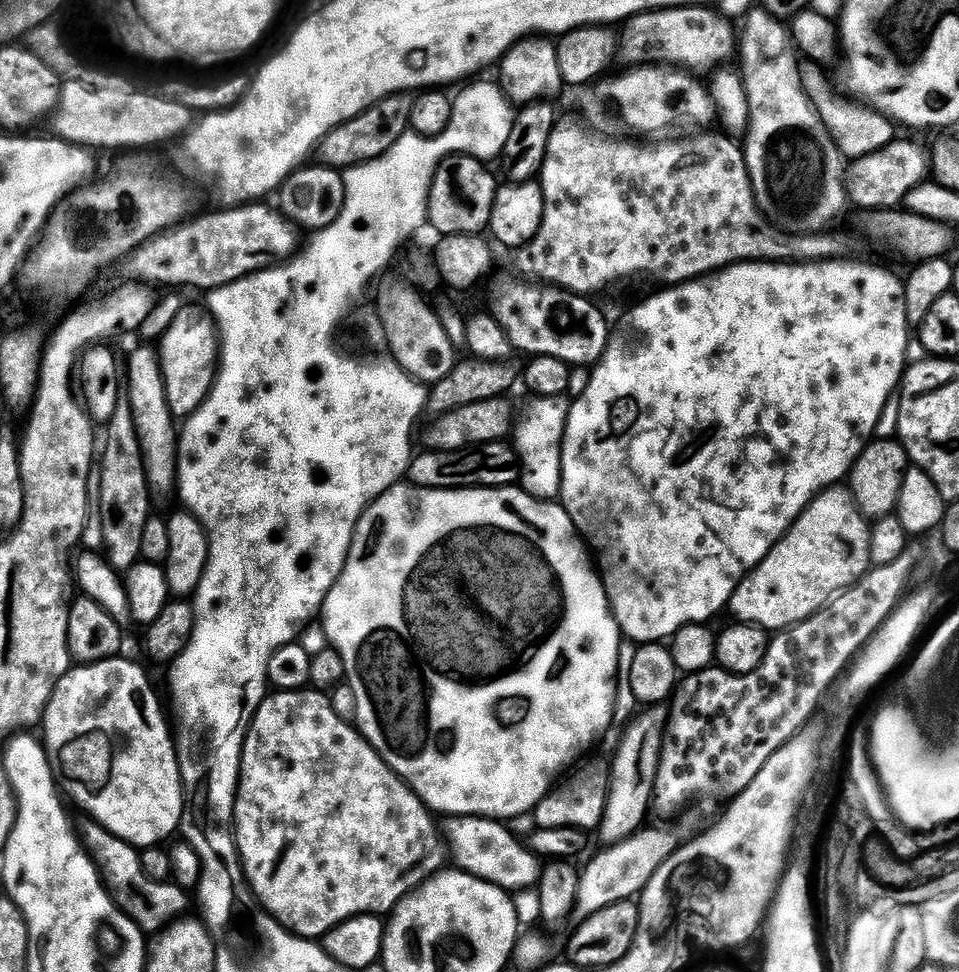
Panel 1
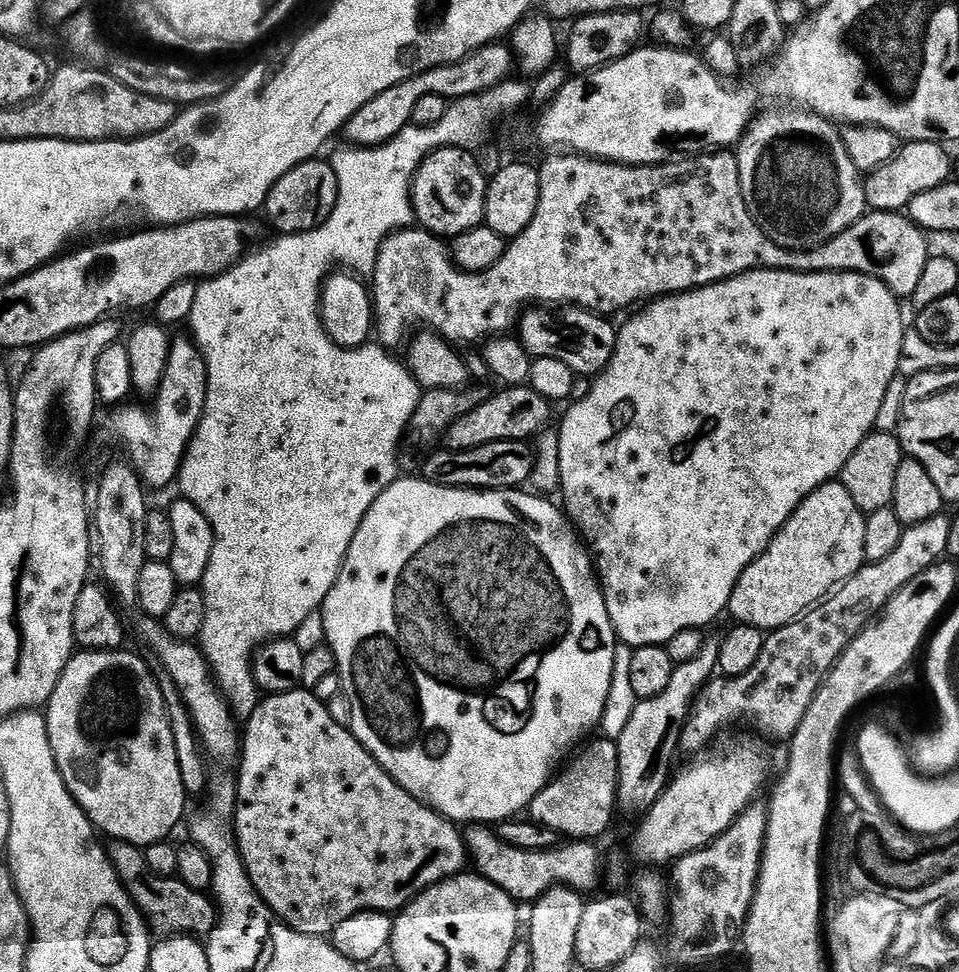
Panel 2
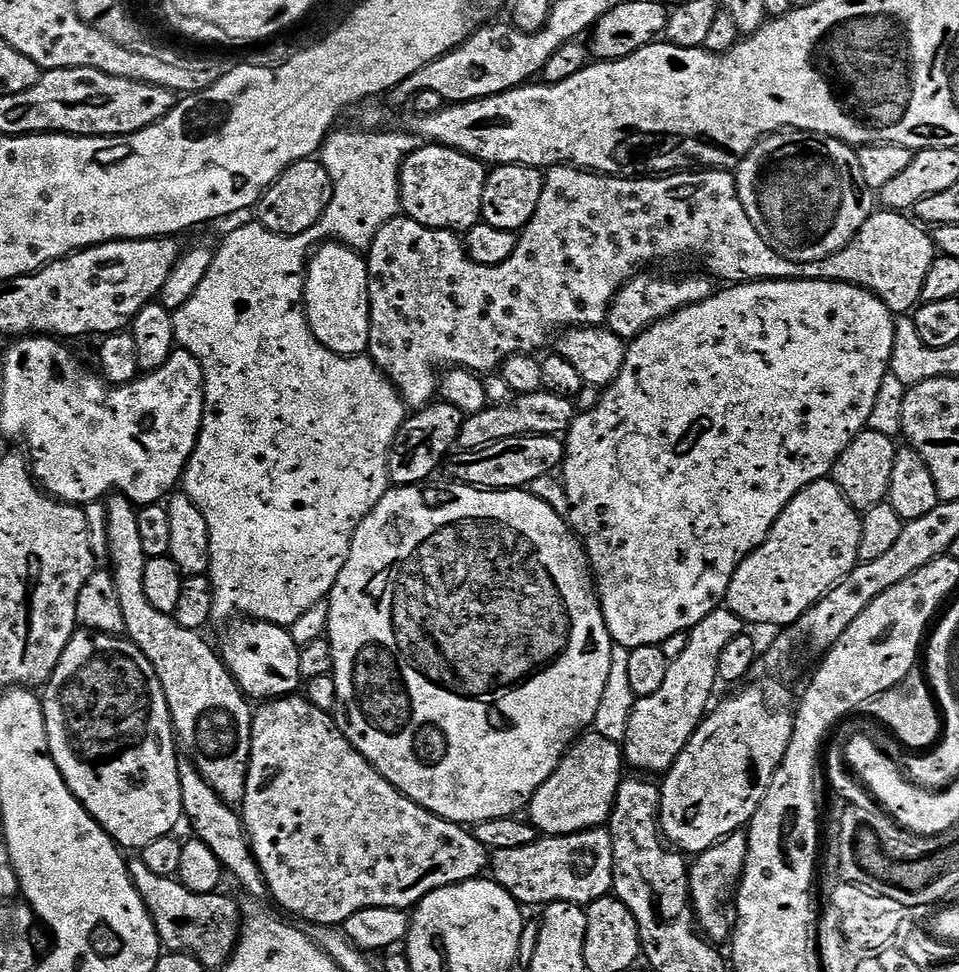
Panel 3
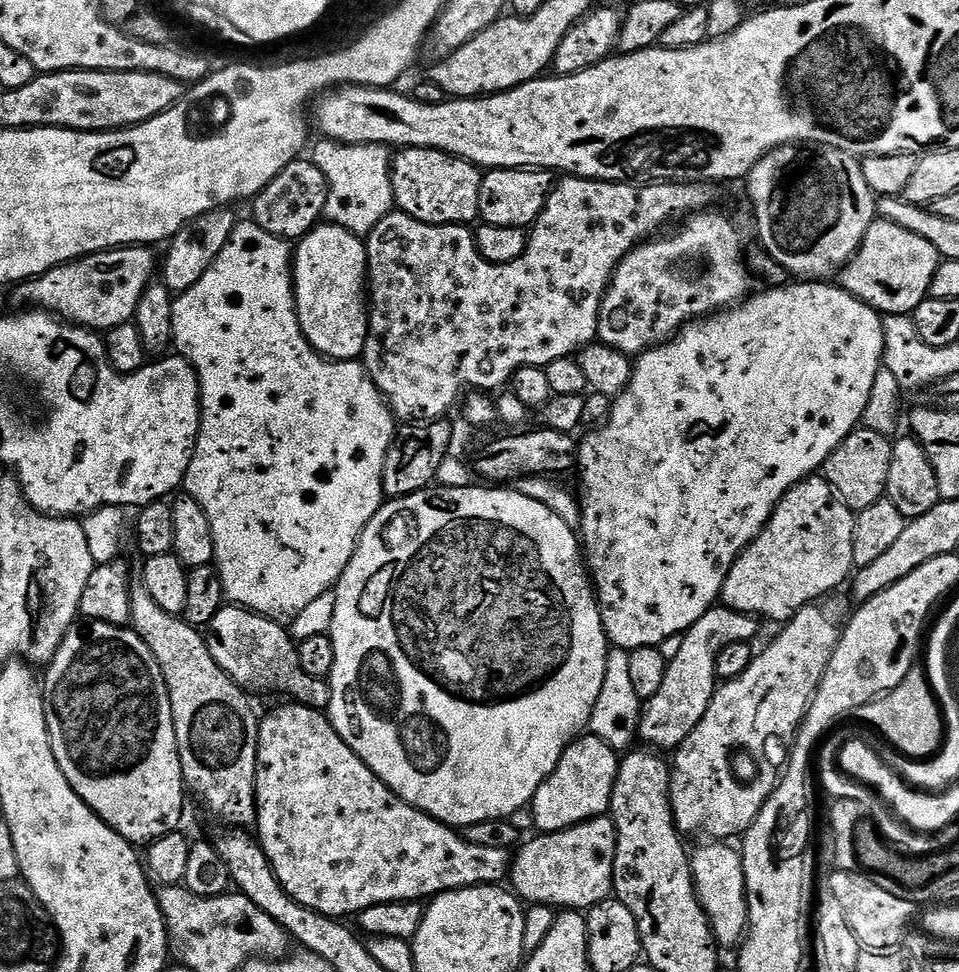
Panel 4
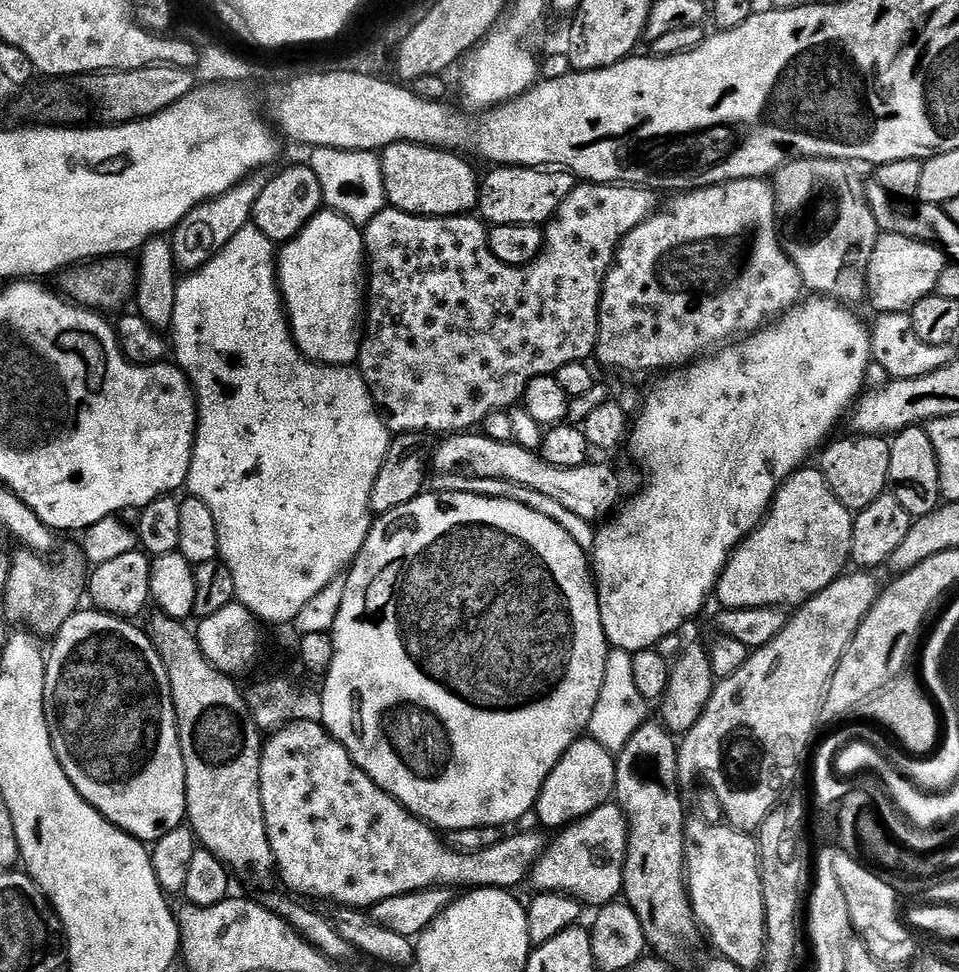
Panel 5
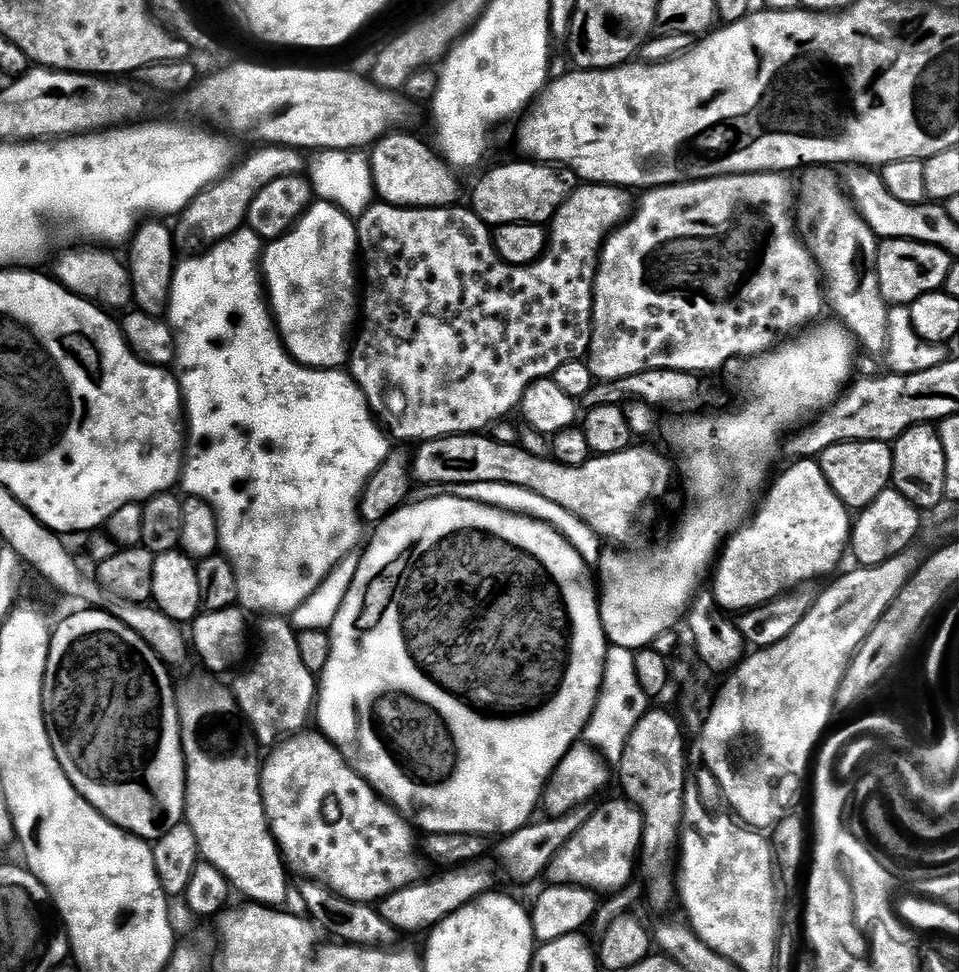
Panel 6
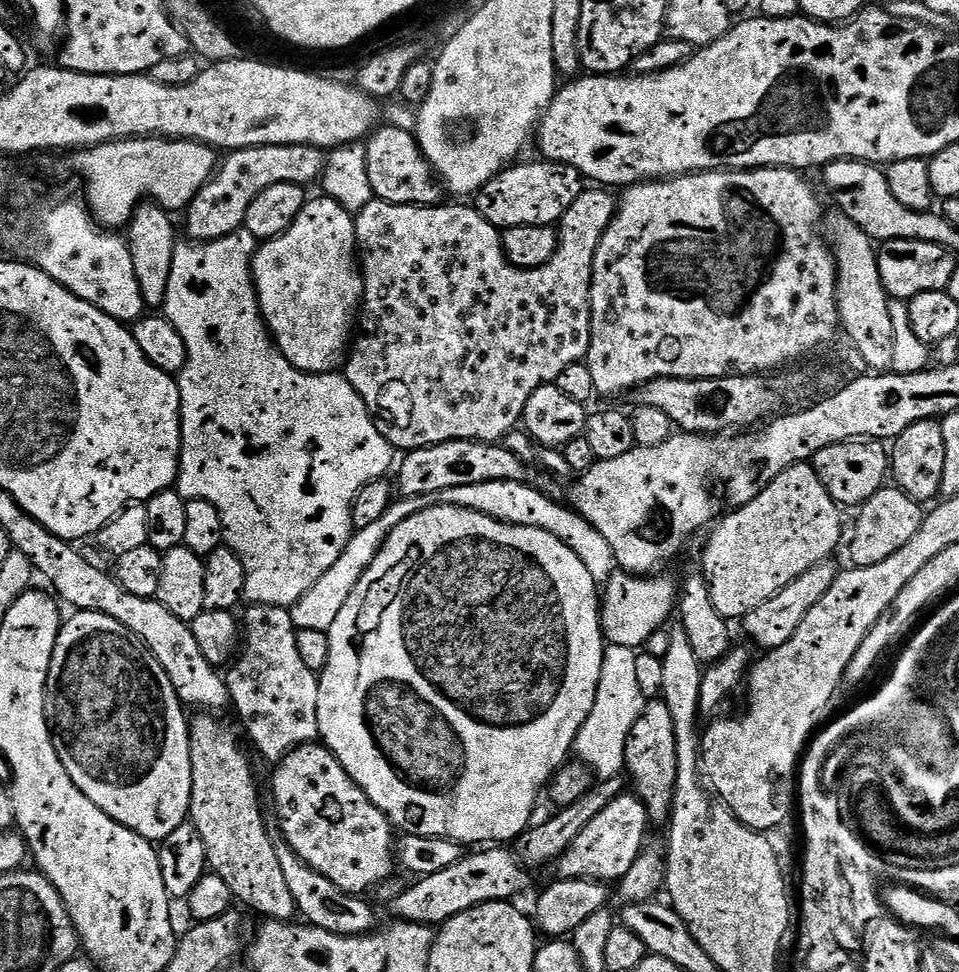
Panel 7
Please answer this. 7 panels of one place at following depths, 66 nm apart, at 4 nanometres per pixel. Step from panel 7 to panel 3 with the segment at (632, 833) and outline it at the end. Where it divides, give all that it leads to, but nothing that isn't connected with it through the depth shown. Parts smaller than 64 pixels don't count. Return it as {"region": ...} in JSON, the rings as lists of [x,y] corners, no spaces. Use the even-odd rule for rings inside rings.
{"region":[[[601,826],[570,833],[568,836],[544,836],[530,846],[495,850],[490,856],[490,876],[514,897],[517,904],[574,902],[587,906],[612,892],[614,850],[612,836]]]}

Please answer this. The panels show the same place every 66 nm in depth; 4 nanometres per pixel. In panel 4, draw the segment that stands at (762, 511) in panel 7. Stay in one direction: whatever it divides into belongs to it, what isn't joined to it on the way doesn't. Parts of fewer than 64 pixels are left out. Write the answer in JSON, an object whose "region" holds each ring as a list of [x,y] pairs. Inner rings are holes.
{"region":[[[823,475],[809,476],[780,499],[760,535],[734,562],[724,583],[723,607],[745,612],[748,616],[763,618],[765,621],[787,622],[794,619],[803,608],[823,601],[820,599],[827,592],[834,591],[844,579],[845,583],[853,575],[855,530],[856,516],[852,509],[837,498],[836,491],[828,485]]]}

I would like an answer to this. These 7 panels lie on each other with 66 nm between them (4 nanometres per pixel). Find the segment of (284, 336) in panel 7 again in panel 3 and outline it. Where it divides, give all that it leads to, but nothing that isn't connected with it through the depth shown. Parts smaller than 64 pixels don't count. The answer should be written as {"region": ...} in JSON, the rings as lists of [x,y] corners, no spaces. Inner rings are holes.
{"region":[[[324,242],[311,253],[308,274],[304,277],[304,313],[310,330],[322,346],[339,356],[362,356],[370,342],[370,290],[368,289],[368,262],[357,249],[339,242]]]}

